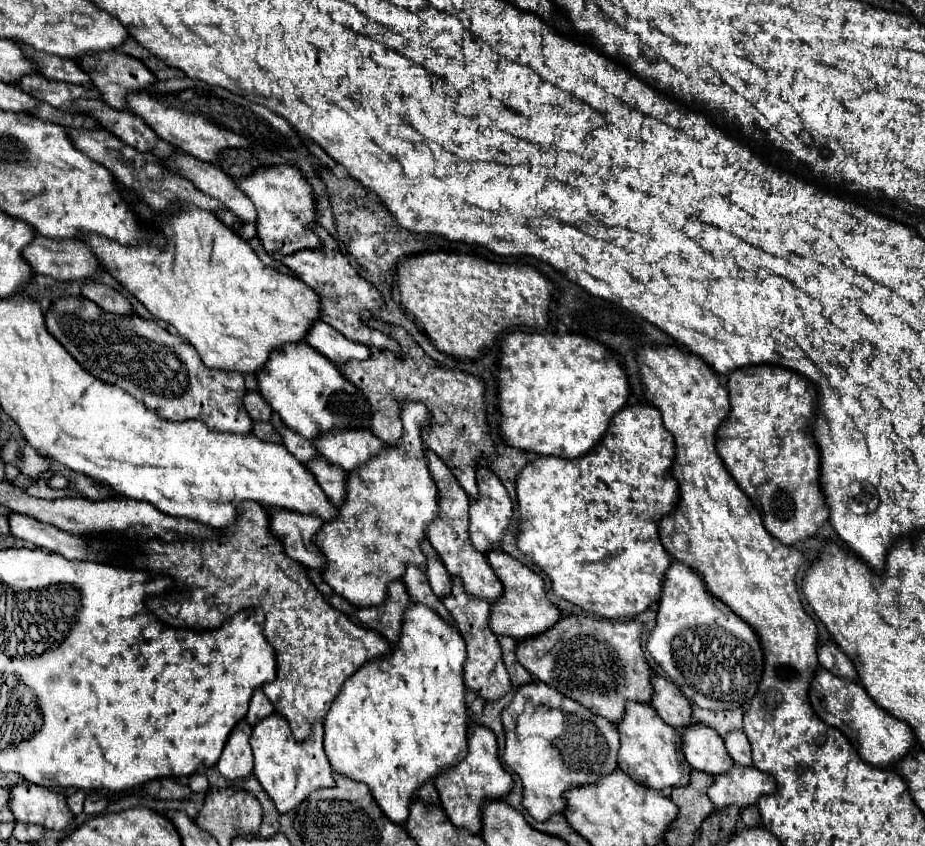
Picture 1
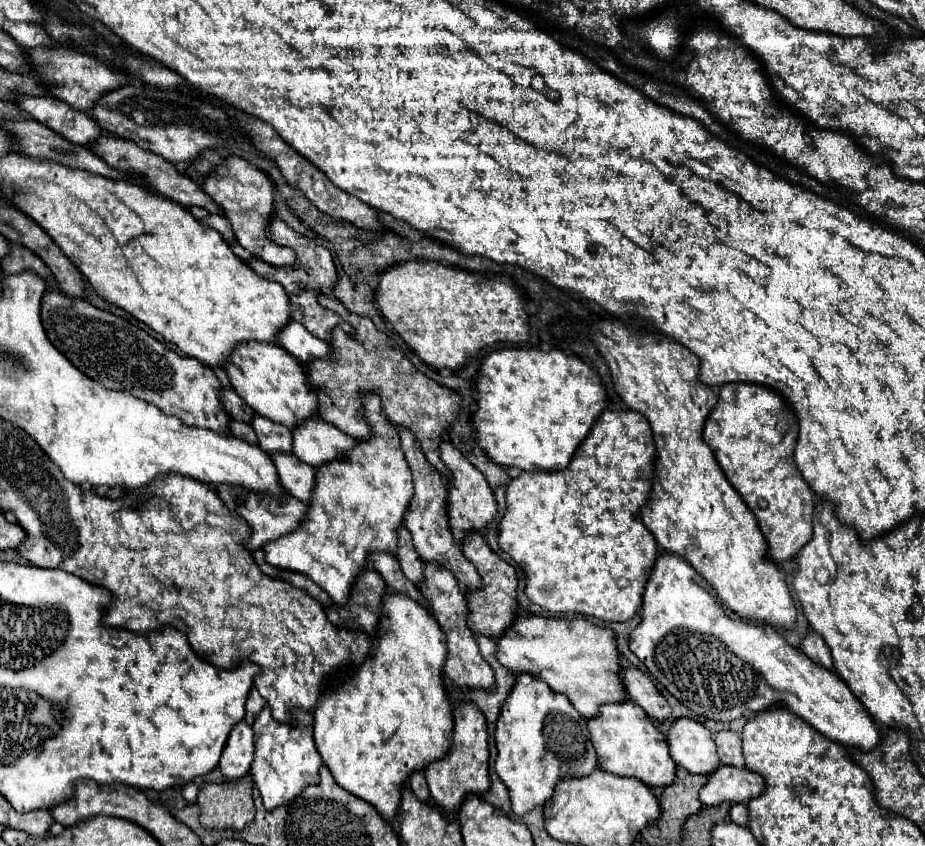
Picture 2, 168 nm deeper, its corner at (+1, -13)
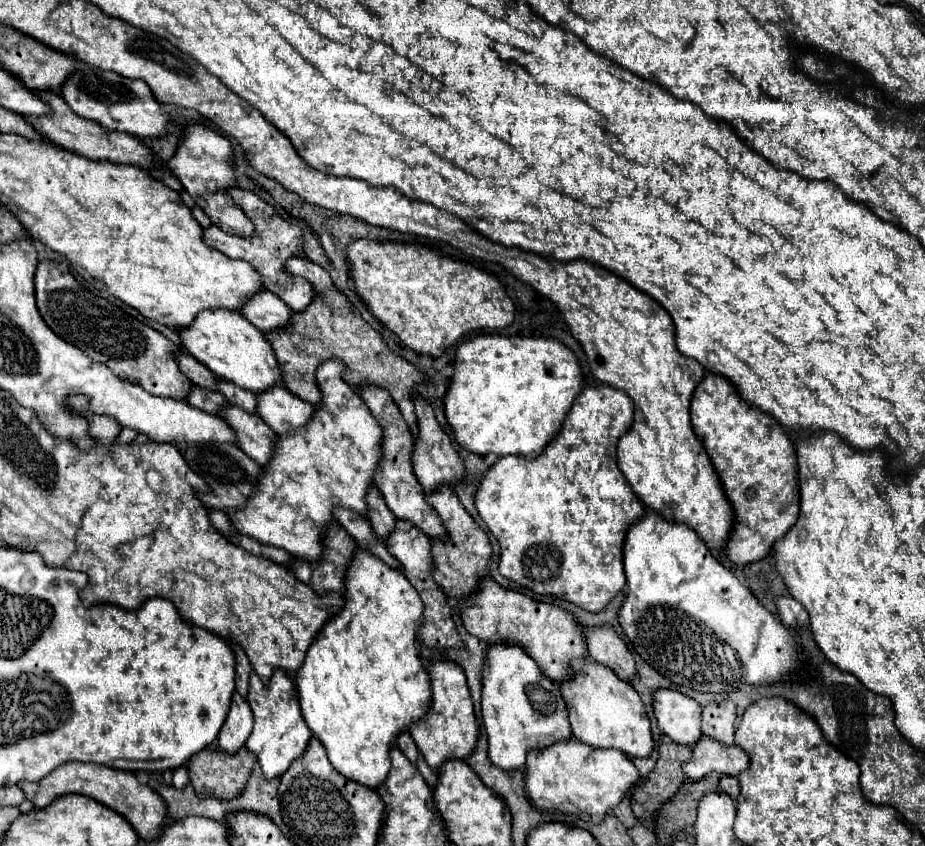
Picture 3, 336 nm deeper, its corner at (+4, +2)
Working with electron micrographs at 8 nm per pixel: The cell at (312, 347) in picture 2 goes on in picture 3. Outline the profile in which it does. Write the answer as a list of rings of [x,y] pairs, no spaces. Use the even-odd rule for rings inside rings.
[[[263,290],[253,300],[249,300],[241,312],[261,332],[273,332],[273,330],[285,328],[293,316],[293,310],[289,310],[283,304],[283,300],[279,300],[277,296],[271,296],[271,292],[267,290]]]

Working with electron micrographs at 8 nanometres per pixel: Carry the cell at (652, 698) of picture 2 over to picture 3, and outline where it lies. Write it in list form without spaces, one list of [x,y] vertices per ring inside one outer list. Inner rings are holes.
[[[589,628],[585,630],[585,638],[591,660],[611,668],[621,680],[631,682],[631,676],[637,672],[635,660],[613,628]]]

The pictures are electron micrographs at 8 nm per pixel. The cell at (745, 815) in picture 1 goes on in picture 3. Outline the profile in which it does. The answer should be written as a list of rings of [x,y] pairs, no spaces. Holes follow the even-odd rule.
[[[721,776],[721,782],[719,782],[719,788],[727,794],[727,796],[731,796],[733,800],[737,800],[737,796],[739,796],[739,780],[733,776]]]

